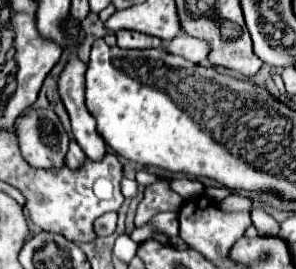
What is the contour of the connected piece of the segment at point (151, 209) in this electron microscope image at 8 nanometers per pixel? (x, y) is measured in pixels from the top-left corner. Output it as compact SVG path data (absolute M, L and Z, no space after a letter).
M158 178L158 182L144 188L144 198L138 204L138 212L136 212L136 228L144 226L158 212L180 210L182 202L184 202L182 196L170 188L170 180Z

